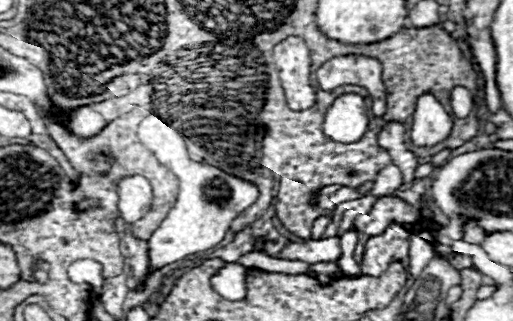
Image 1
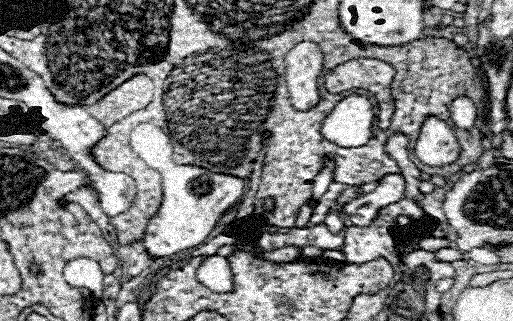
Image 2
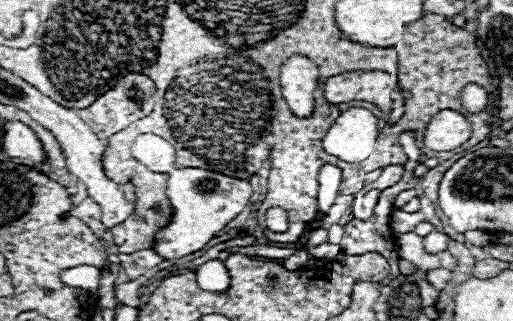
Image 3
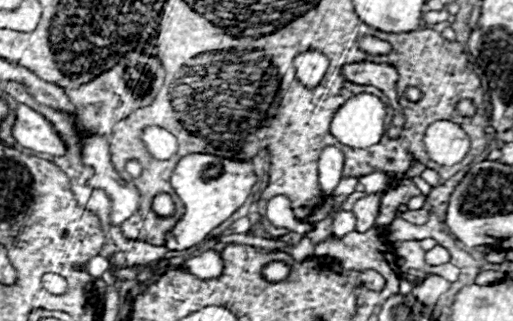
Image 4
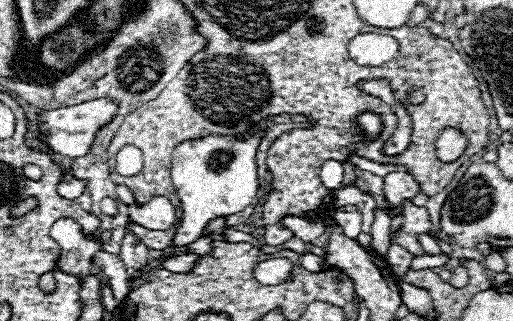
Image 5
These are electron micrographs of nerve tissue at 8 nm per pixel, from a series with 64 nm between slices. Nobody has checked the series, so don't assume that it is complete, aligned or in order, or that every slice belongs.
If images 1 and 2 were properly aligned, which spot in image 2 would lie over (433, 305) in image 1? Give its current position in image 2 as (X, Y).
(423, 293)

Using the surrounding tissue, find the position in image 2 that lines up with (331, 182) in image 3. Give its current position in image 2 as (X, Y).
(327, 167)

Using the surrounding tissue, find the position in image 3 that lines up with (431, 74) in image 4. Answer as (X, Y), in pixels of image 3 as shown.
(434, 62)

